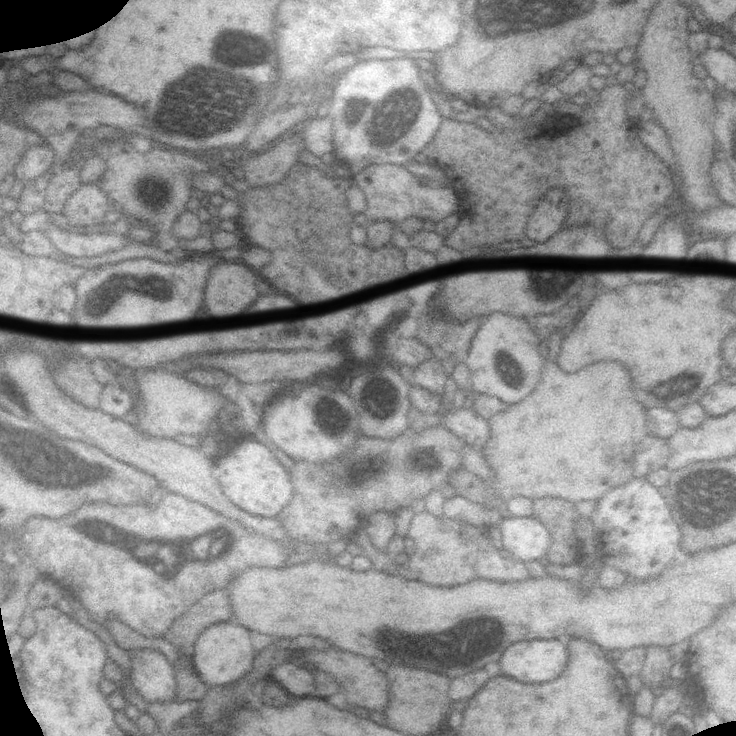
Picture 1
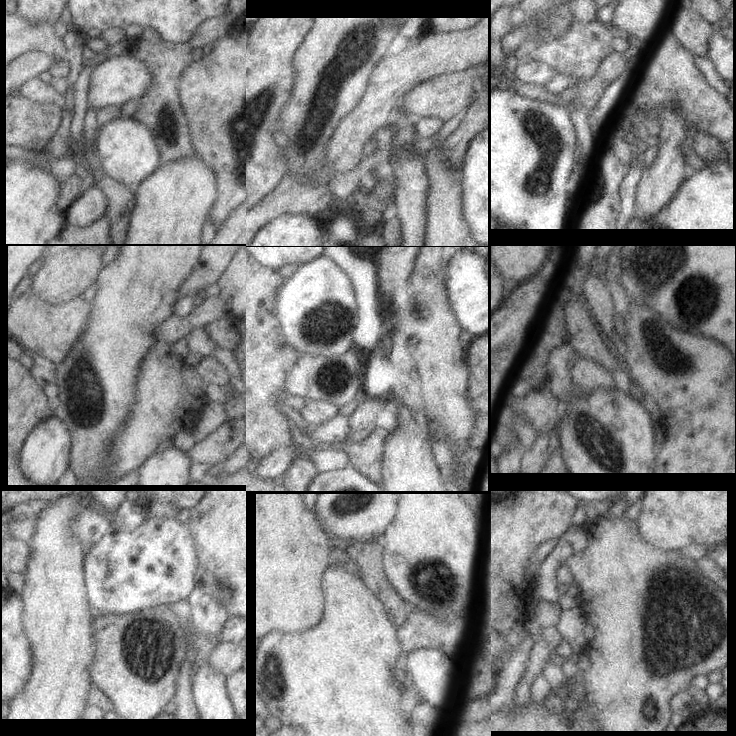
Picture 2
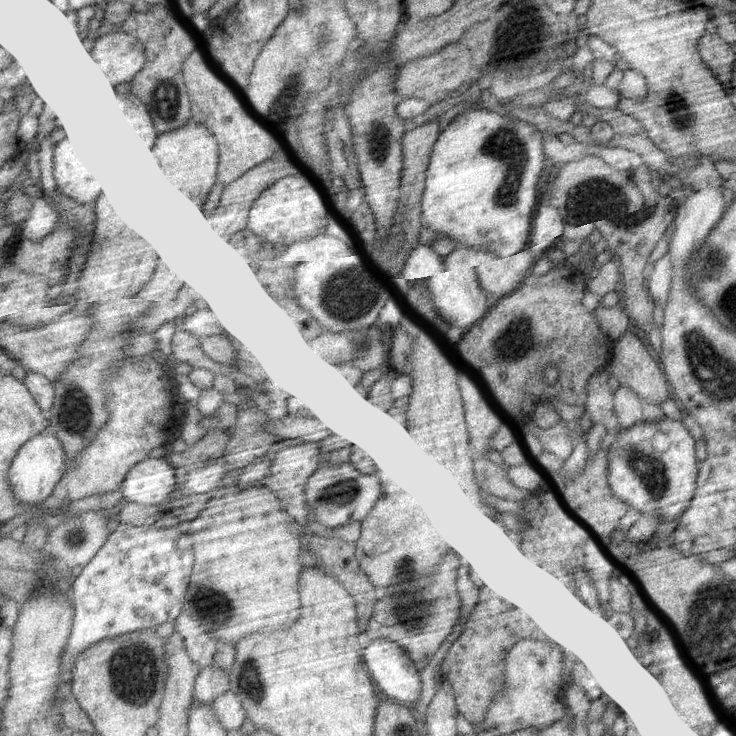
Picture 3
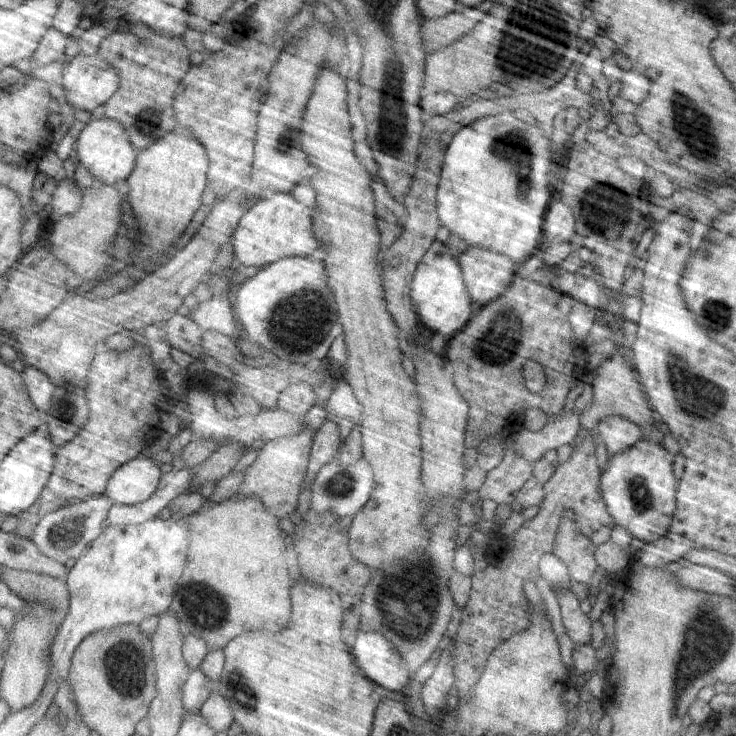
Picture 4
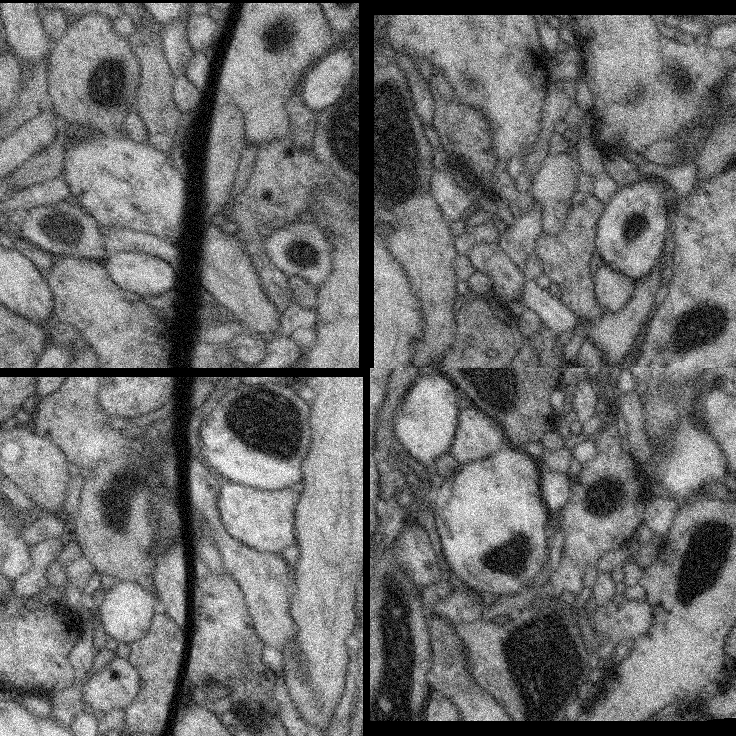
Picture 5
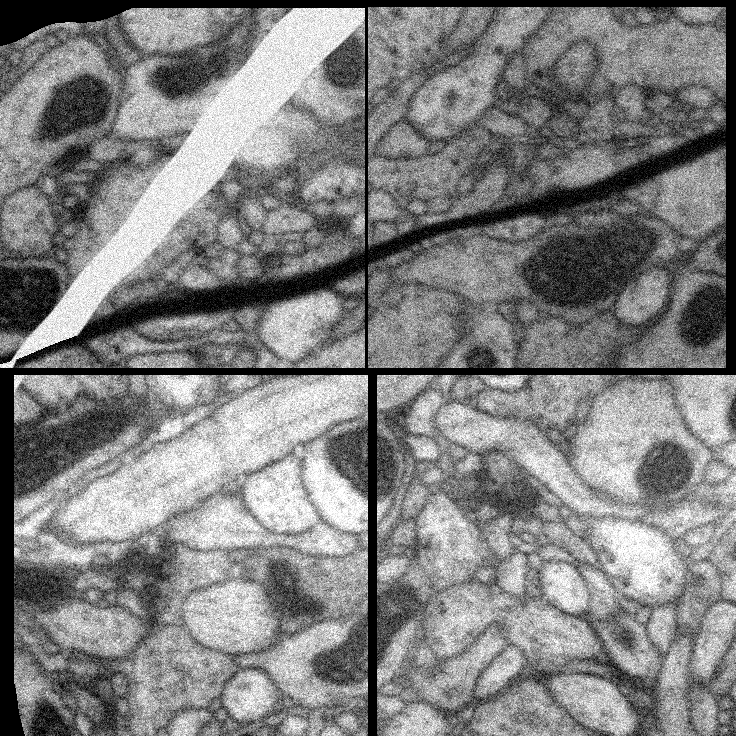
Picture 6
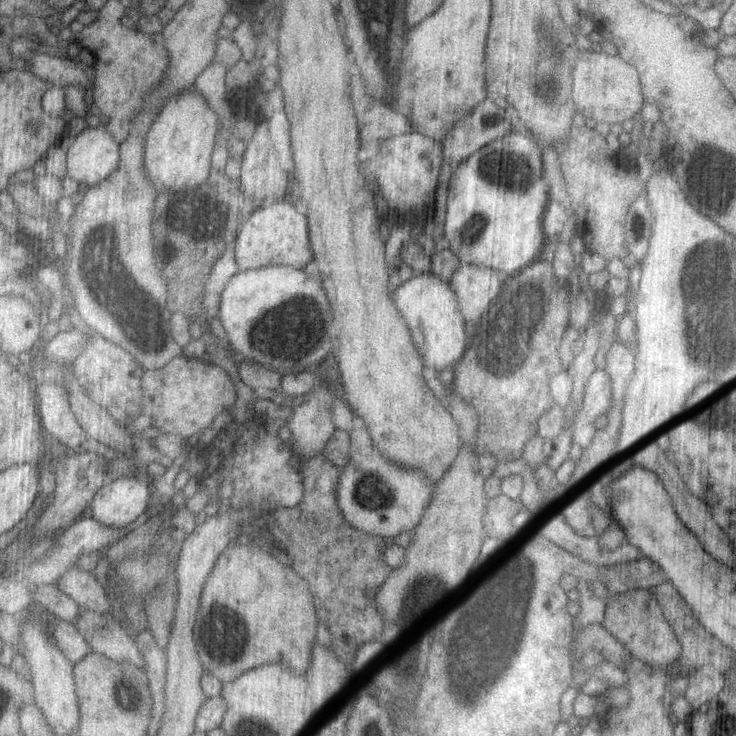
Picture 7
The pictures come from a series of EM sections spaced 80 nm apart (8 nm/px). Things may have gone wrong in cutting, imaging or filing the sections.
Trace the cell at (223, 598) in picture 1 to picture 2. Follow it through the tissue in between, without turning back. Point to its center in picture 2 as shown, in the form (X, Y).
(161, 108)

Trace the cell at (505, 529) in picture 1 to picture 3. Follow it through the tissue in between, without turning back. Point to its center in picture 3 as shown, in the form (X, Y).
(153, 480)

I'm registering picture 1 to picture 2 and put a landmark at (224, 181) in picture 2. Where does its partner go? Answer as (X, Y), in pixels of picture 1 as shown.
(228, 560)

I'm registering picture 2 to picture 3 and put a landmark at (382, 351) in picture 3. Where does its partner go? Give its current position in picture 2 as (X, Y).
(351, 384)

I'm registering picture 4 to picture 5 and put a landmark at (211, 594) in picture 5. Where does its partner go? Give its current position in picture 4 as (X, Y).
(219, 158)

